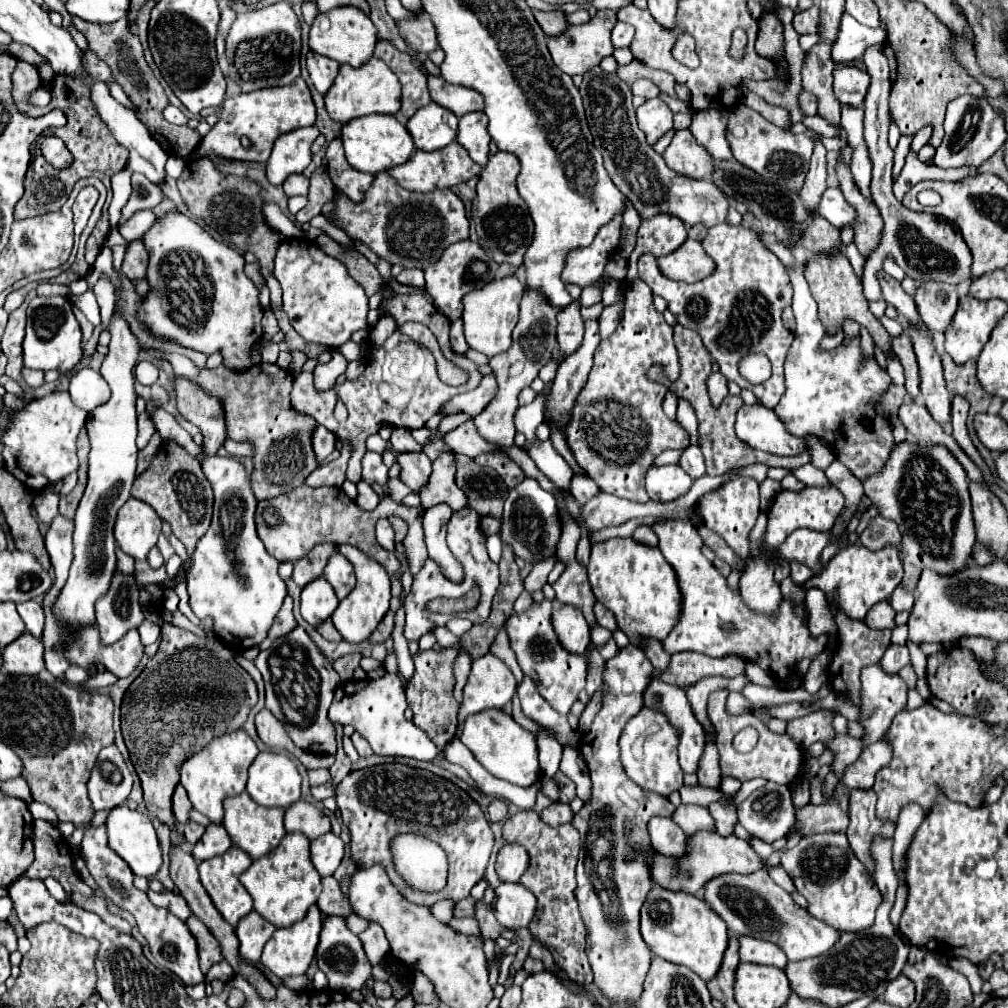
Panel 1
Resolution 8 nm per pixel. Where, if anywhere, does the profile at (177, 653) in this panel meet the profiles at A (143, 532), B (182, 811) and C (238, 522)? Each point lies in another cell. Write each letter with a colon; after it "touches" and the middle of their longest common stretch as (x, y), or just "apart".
A: apart
B: touches (171, 806)
C: touches (225, 644)

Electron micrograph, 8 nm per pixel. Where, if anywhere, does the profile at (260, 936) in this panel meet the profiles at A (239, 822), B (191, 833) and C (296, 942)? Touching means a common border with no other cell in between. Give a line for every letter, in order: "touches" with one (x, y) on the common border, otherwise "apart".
A: apart
B: apart
C: touches (265, 944)

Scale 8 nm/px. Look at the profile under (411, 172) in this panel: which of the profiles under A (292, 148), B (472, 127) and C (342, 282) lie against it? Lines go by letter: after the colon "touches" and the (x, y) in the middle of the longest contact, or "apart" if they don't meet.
A: apart
B: touches (468, 153)
C: apart

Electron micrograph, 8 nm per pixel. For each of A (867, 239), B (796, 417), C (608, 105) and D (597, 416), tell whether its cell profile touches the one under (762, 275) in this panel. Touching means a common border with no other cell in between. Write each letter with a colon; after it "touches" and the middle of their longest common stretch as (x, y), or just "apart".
A: apart
B: touches (783, 371)
C: touches (716, 224)
D: touches (638, 273)

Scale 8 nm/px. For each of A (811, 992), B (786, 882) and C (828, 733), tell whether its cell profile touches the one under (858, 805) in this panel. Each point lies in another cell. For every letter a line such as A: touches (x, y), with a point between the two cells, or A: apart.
A: touches (871, 847)
B: apart
C: apart

